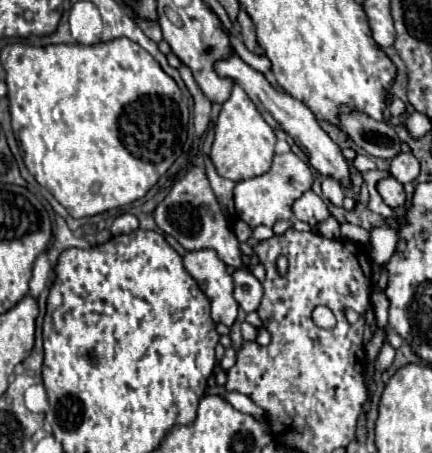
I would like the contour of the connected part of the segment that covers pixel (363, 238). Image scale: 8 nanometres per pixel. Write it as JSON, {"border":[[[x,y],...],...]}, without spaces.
{"border":[[[345,223],[345,229],[343,229],[343,235],[345,239],[349,239],[351,243],[369,243],[369,231],[363,229],[363,227],[357,227],[357,225],[351,225],[351,223]]]}

